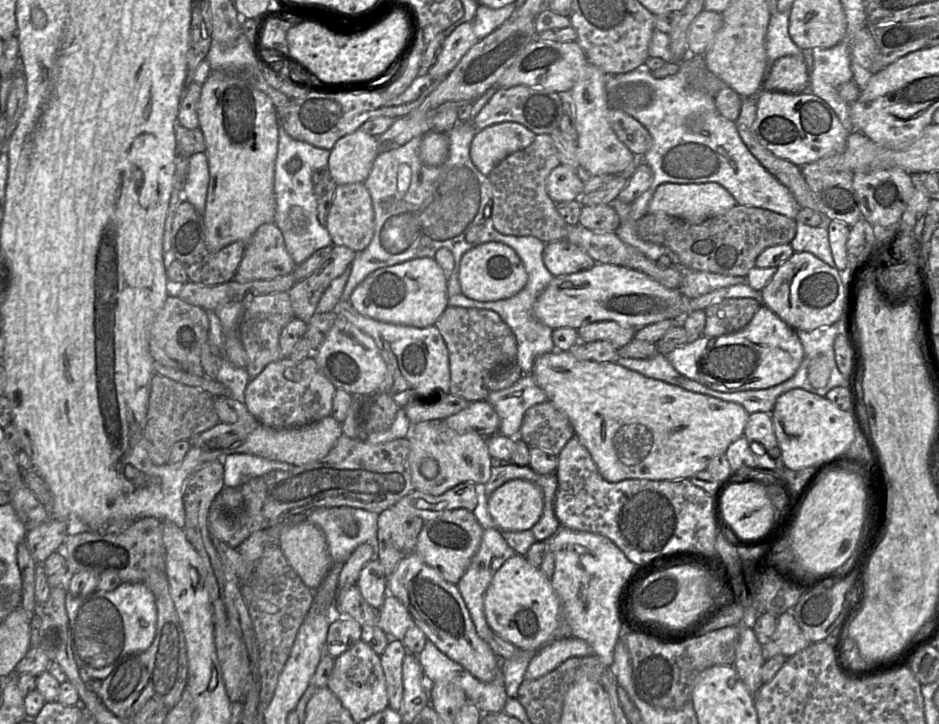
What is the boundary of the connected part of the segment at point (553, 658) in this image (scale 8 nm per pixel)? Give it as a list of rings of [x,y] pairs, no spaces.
[[[557,637],[535,652],[525,672],[525,679],[540,678],[569,658],[591,654],[592,649],[586,641],[574,637]]]

